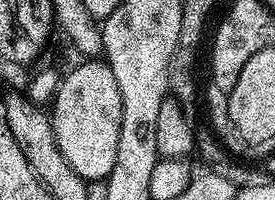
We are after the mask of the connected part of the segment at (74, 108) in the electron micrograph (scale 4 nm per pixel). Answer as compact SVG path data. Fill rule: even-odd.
M88 58L77 68L63 73L59 81L54 99L51 101L50 119L57 146L66 162L85 182L100 182L112 173L112 167L118 154L118 138L122 130L122 90L118 88L118 78L114 76L111 65L100 58Z

